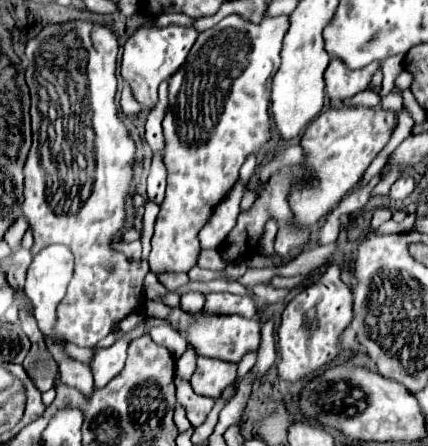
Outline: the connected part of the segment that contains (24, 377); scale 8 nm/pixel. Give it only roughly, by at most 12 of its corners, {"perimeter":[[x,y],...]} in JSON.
{"perimeter":[[20,366],[20,380],[26,386],[26,408],[16,430],[42,416],[40,390]]}

